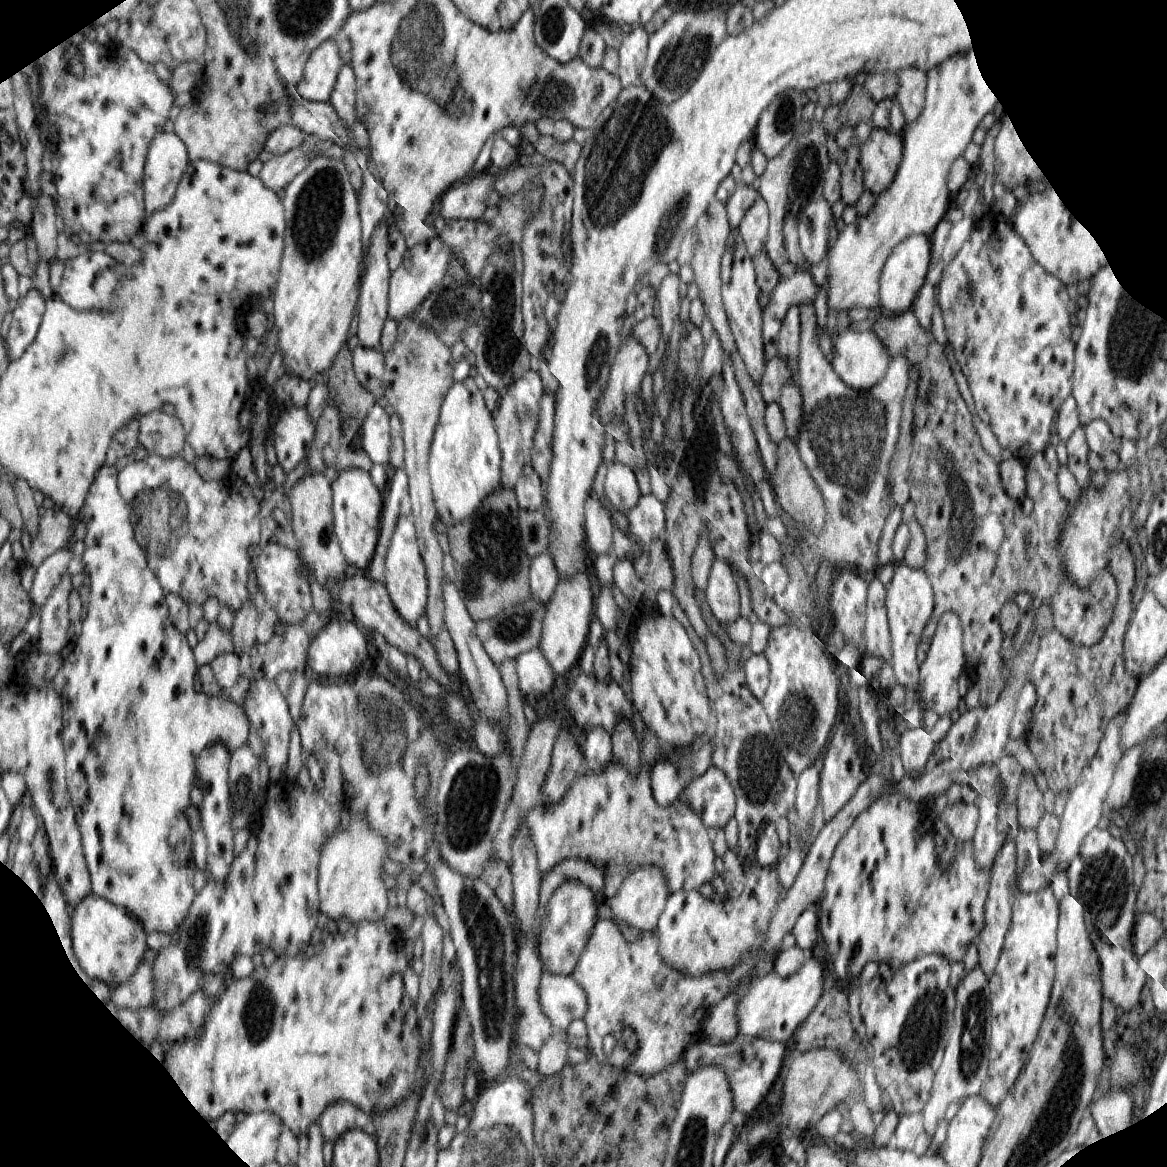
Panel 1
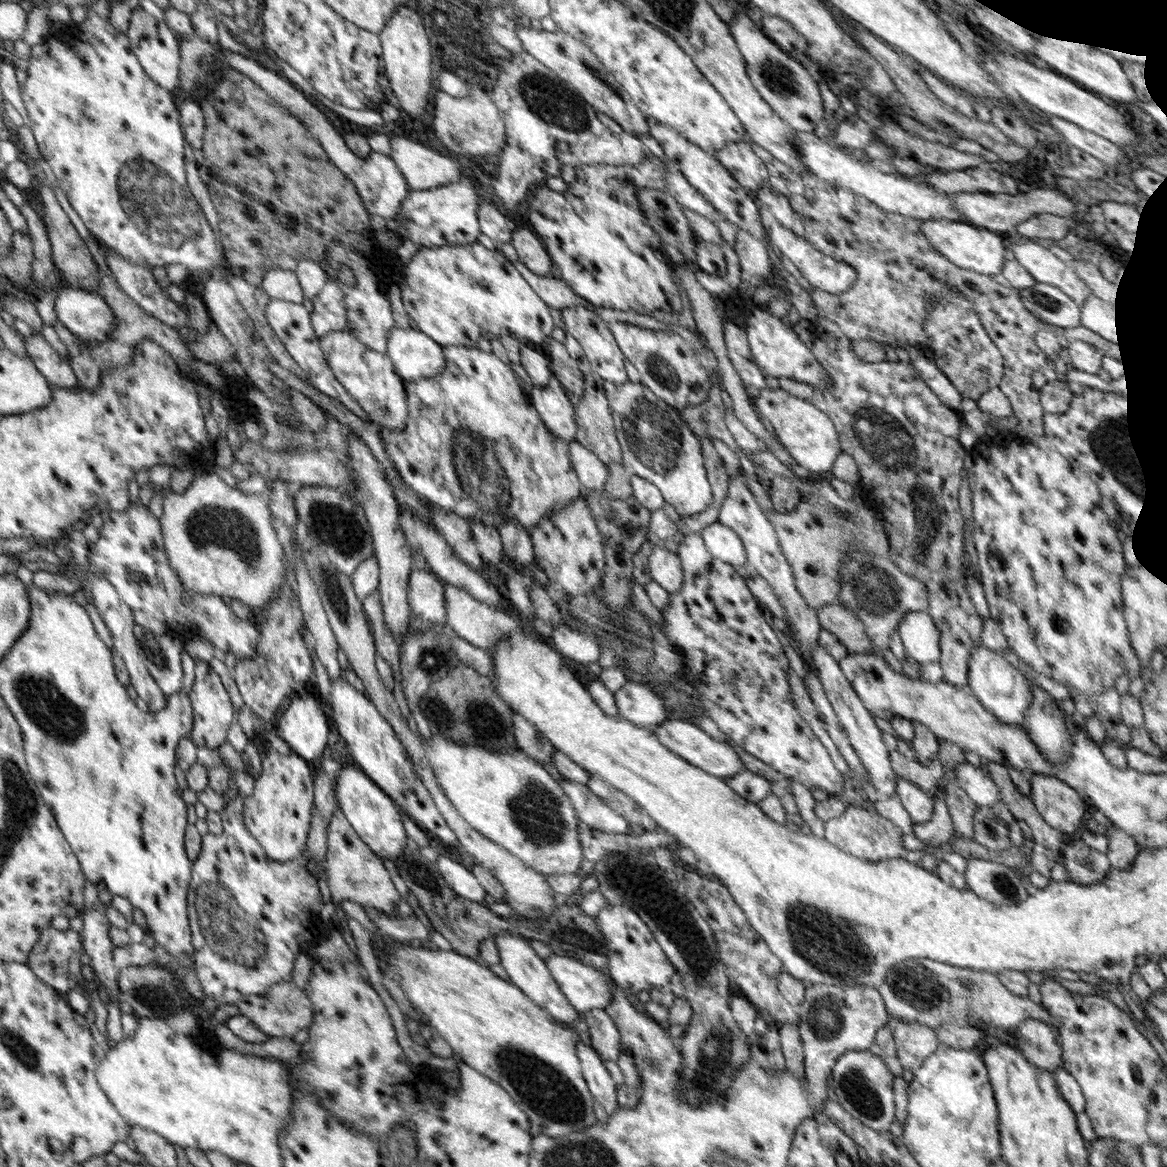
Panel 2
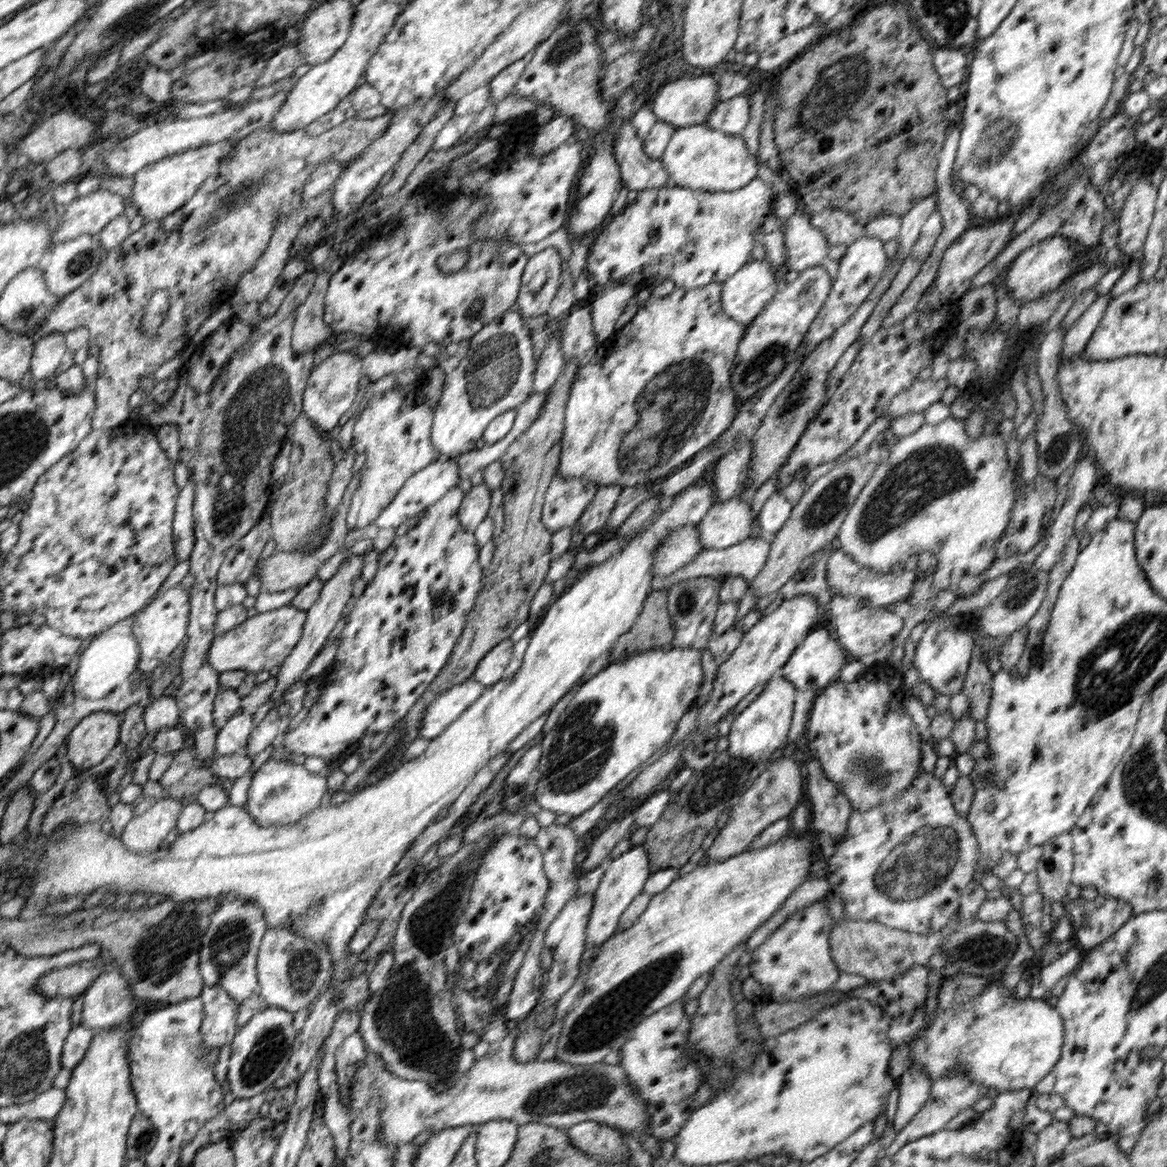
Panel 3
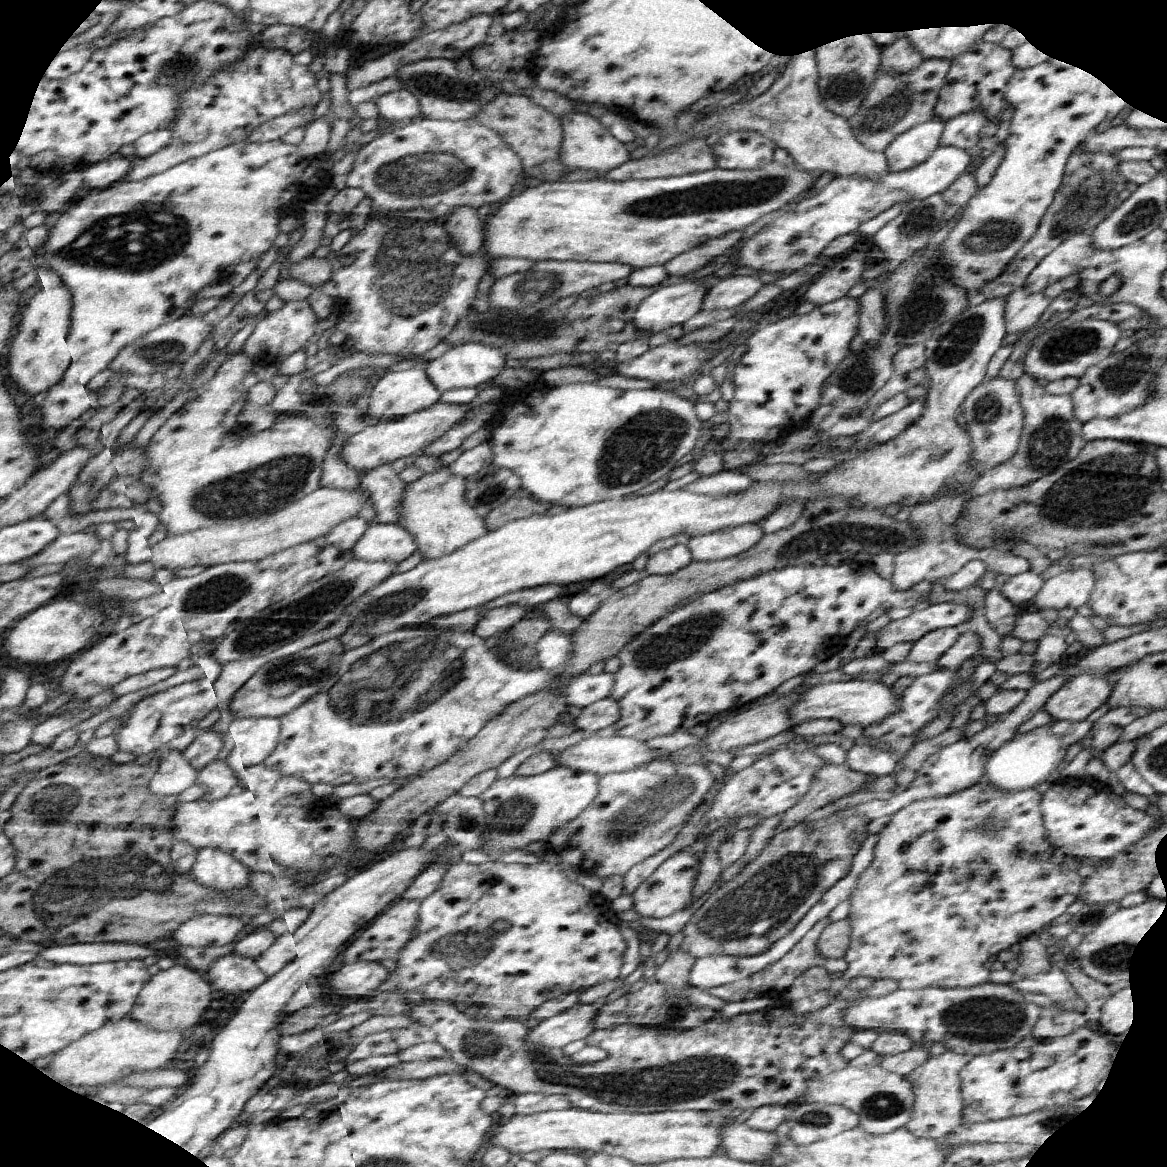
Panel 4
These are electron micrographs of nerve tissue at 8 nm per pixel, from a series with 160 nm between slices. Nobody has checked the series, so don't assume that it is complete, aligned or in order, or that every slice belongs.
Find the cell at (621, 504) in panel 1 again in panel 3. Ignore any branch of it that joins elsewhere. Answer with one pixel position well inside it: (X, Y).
(493, 666)

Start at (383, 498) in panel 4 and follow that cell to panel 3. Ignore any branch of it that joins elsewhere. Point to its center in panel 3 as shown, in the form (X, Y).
(745, 559)

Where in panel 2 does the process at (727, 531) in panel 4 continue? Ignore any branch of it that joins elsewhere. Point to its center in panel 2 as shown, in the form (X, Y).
(681, 737)

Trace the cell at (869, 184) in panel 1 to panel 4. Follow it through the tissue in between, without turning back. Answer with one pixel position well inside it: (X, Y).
(1076, 697)

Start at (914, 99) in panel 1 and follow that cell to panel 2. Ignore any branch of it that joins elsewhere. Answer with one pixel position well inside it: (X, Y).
(1120, 849)

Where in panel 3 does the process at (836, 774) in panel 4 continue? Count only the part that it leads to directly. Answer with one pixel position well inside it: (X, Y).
(282, 571)

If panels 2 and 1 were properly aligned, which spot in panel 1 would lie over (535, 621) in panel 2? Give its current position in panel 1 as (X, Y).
(597, 615)

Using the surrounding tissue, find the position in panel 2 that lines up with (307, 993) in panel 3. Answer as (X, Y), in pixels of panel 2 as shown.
(823, 1031)

